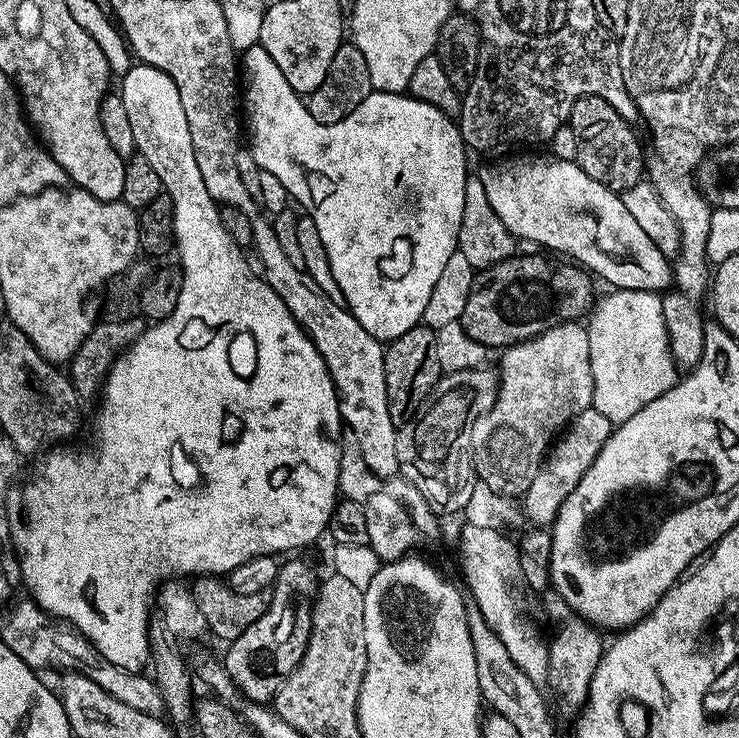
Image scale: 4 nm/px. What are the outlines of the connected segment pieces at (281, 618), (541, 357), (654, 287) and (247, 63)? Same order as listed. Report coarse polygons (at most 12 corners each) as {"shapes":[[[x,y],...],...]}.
{"shapes":[[[279,565],[266,614],[222,656],[263,705],[306,654],[318,575]],[[583,323],[499,353],[474,422],[476,475],[530,490],[558,433],[592,407]],[[575,161],[479,171],[515,239],[613,289],[658,293],[673,265],[623,197]],[[262,45],[252,160],[314,218],[366,334],[423,321],[458,250],[457,121],[372,91],[323,124]]]}

